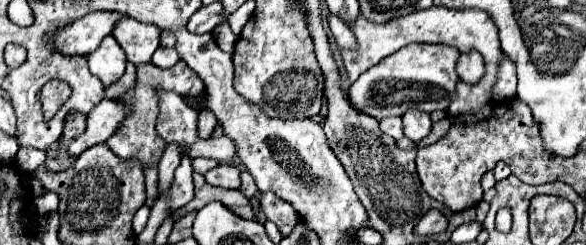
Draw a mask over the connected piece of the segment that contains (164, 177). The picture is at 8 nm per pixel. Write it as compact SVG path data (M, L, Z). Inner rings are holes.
M179 145L165 147L165 153L159 161L159 193L161 195L169 189L171 181L173 181L173 171L177 169L181 157L183 157L183 153L179 153Z

